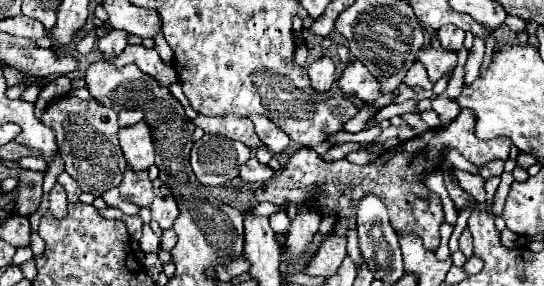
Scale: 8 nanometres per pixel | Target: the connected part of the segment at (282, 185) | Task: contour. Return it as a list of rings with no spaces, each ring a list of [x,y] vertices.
[[[462,110],[460,116],[446,128],[434,128],[428,130],[408,142],[398,144],[392,150],[386,150],[378,156],[376,162],[366,164],[366,166],[356,166],[350,164],[346,158],[336,160],[336,162],[326,162],[322,156],[318,156],[310,148],[300,148],[294,152],[294,156],[286,162],[286,174],[278,174],[278,178],[272,178],[270,184],[264,186],[264,190],[256,190],[254,196],[258,202],[272,202],[272,204],[290,204],[294,202],[296,206],[308,204],[308,206],[318,206],[324,214],[338,212],[340,218],[334,224],[334,232],[340,236],[346,236],[348,228],[356,228],[356,206],[358,200],[372,192],[376,194],[388,208],[390,214],[390,224],[398,234],[416,234],[424,240],[426,250],[436,250],[440,244],[440,234],[438,228],[444,222],[444,212],[442,212],[442,202],[440,198],[430,192],[430,200],[420,200],[418,196],[412,194],[410,186],[414,182],[426,180],[426,176],[434,170],[440,170],[442,156],[448,146],[456,148],[466,160],[478,160],[480,164],[486,164],[490,160],[506,160],[510,152],[510,140],[508,138],[492,138],[492,140],[478,140],[474,136],[474,116],[470,110]]]

